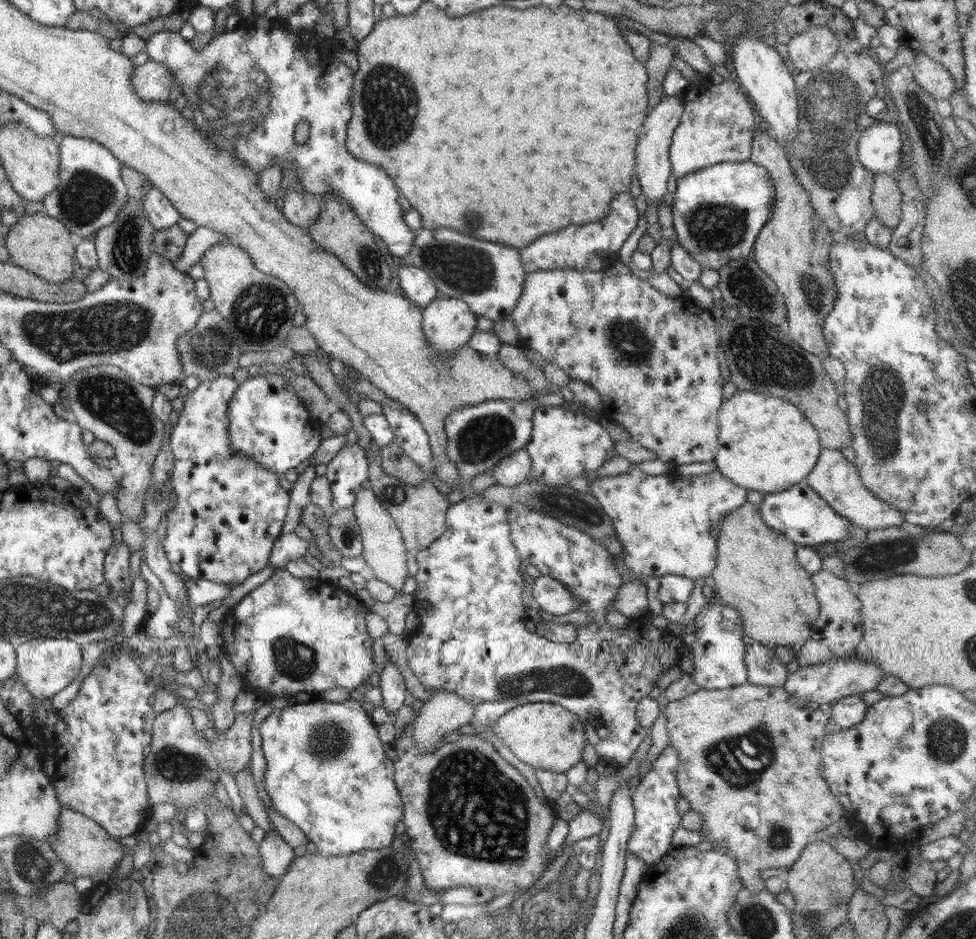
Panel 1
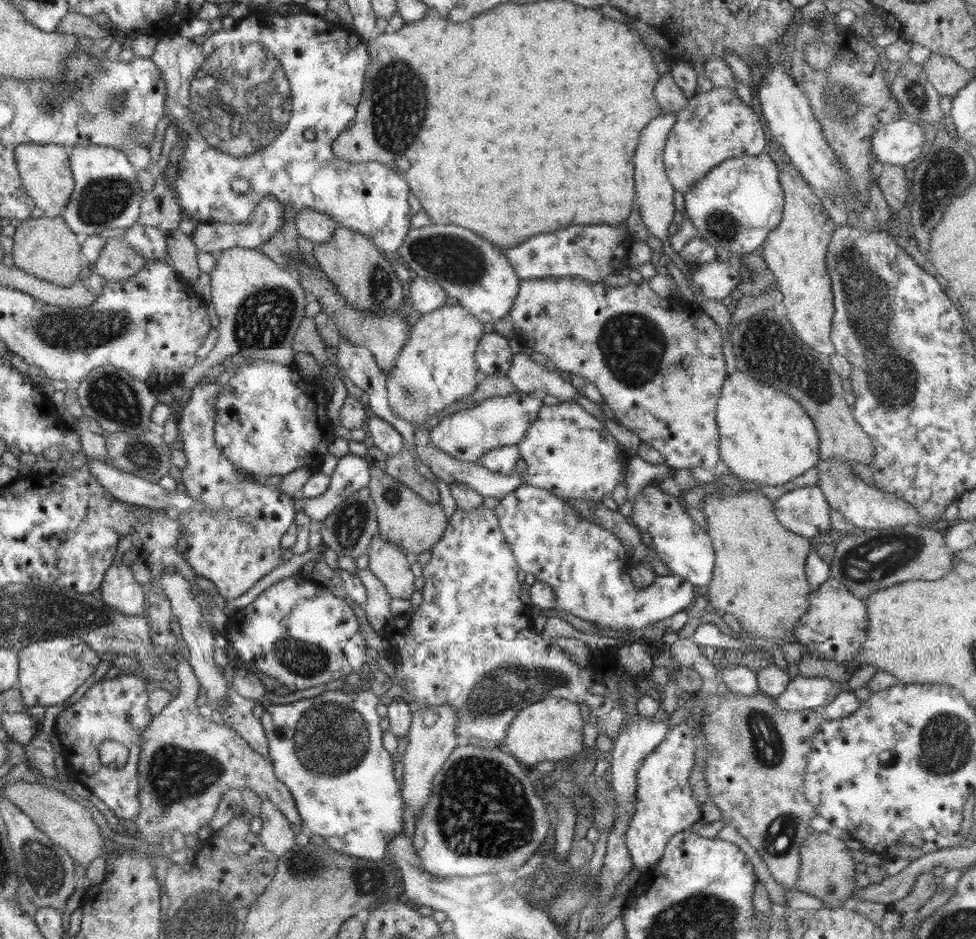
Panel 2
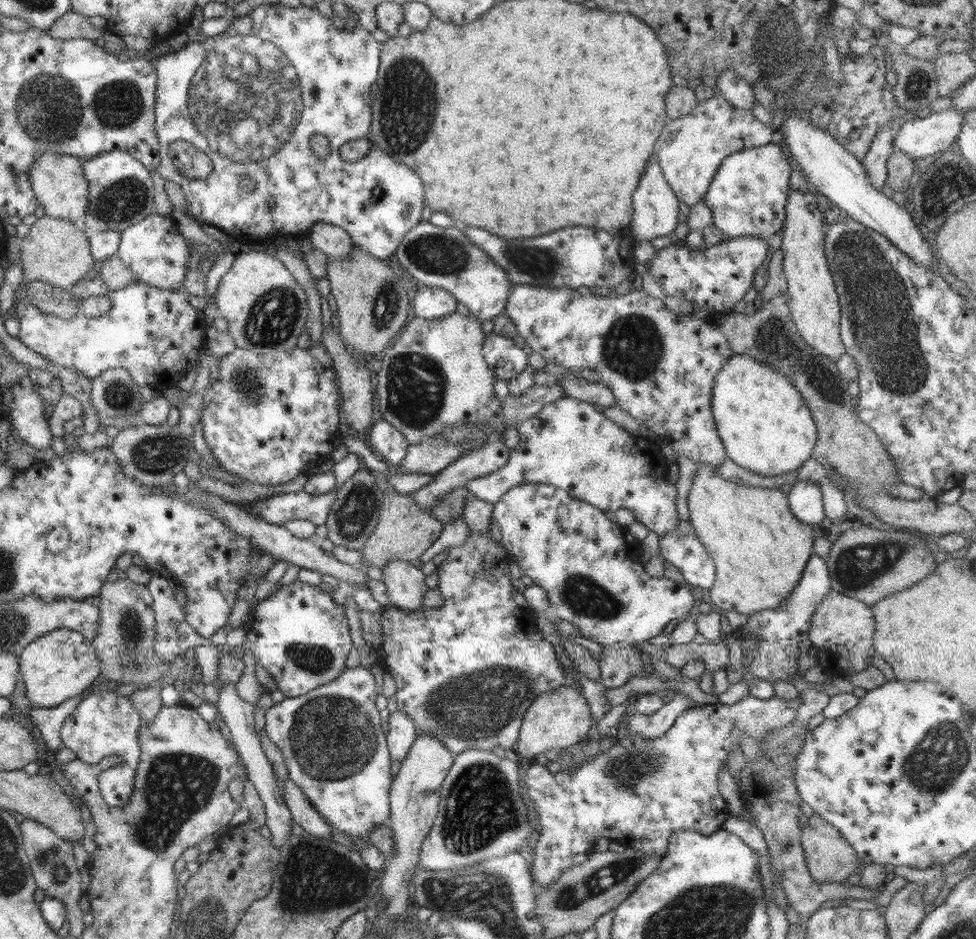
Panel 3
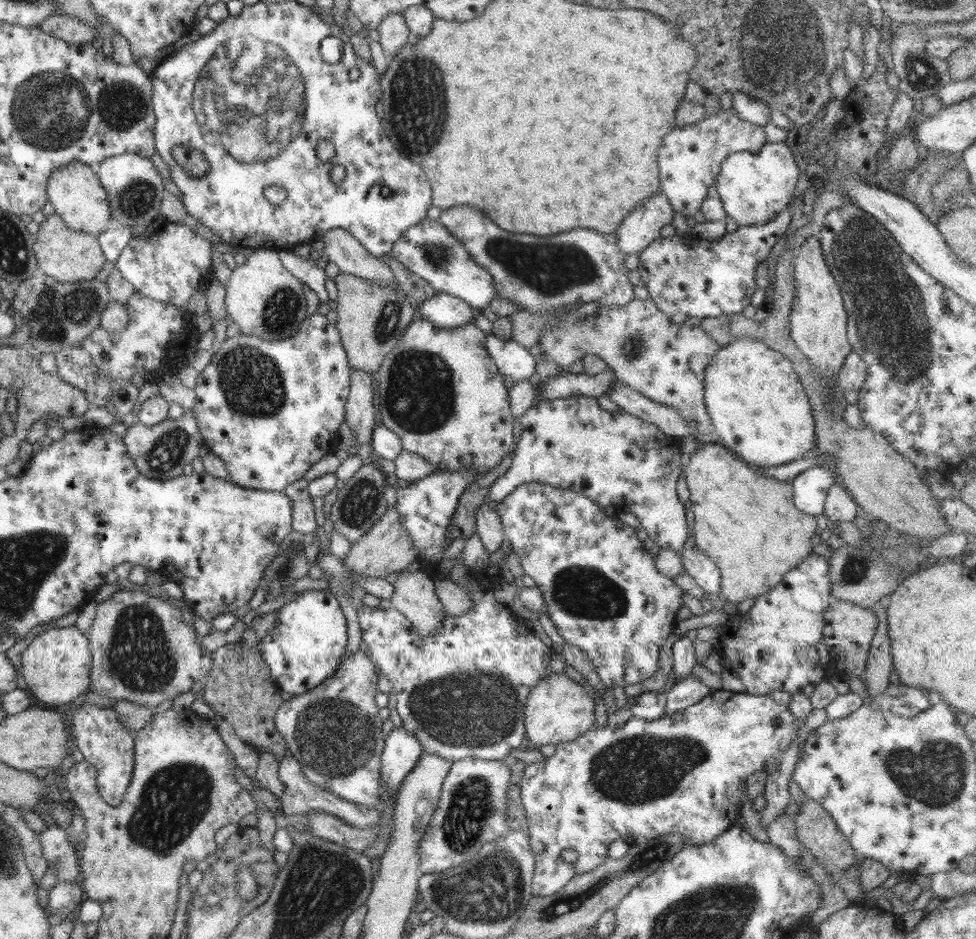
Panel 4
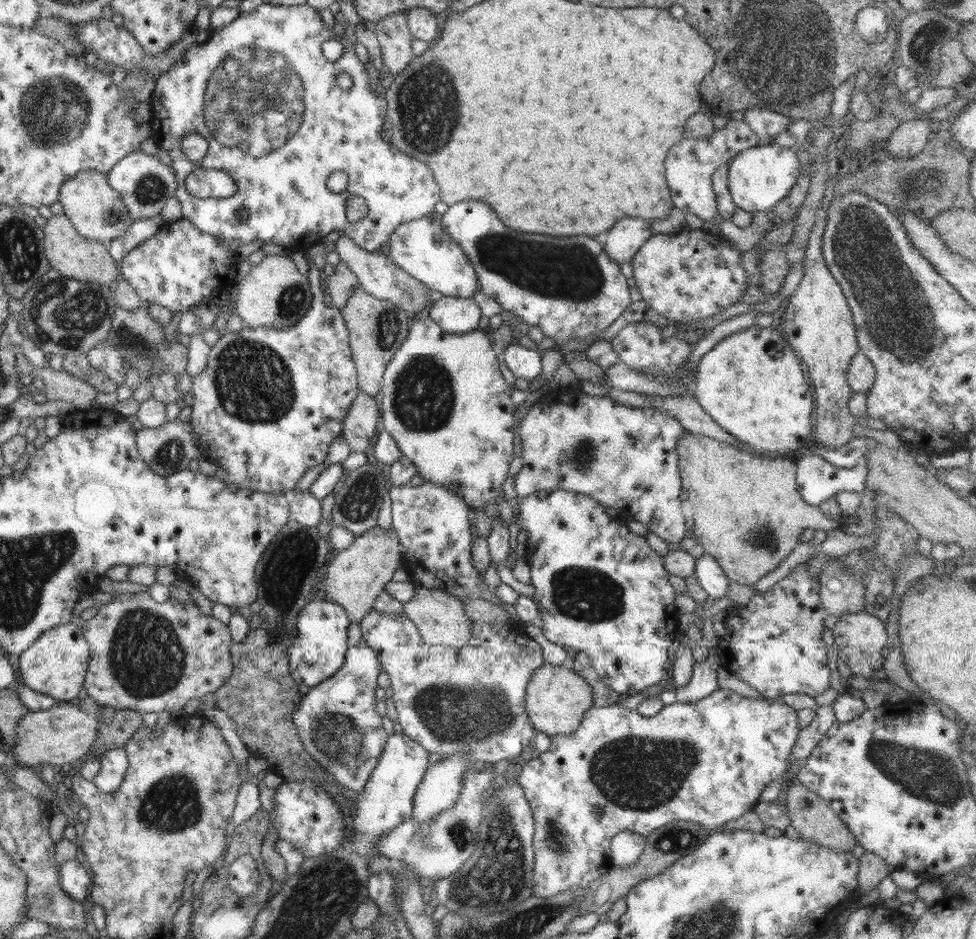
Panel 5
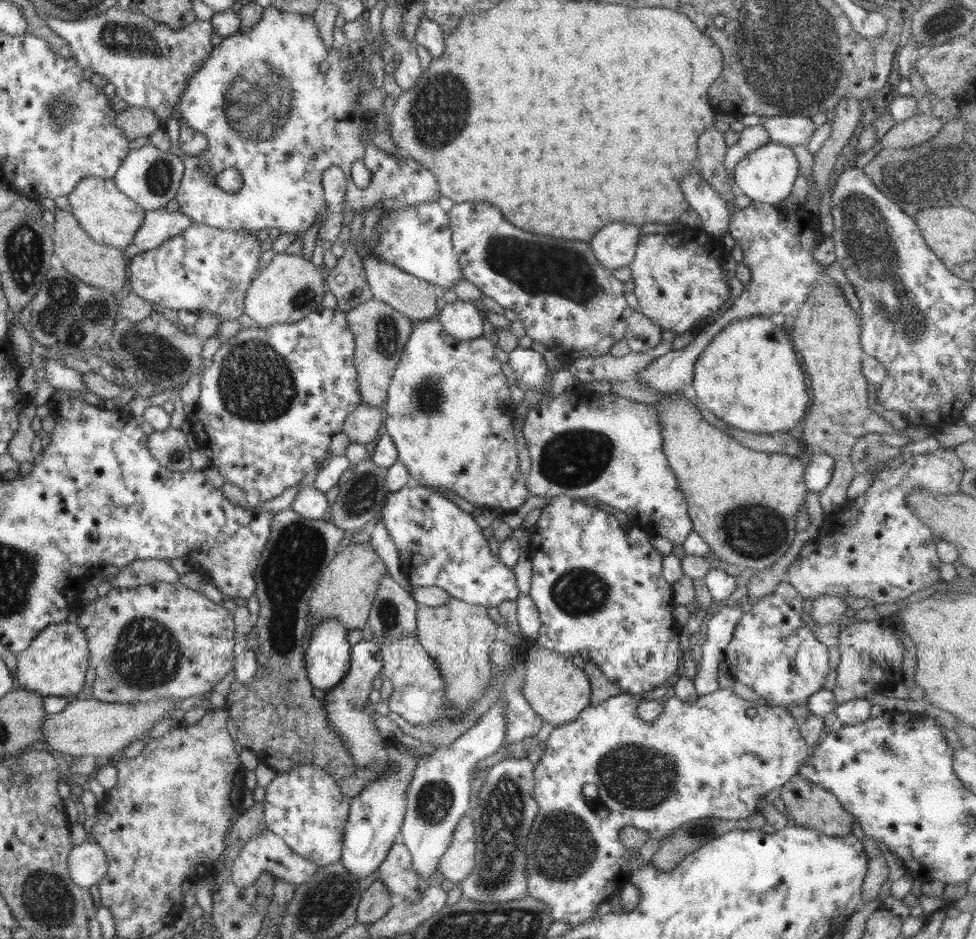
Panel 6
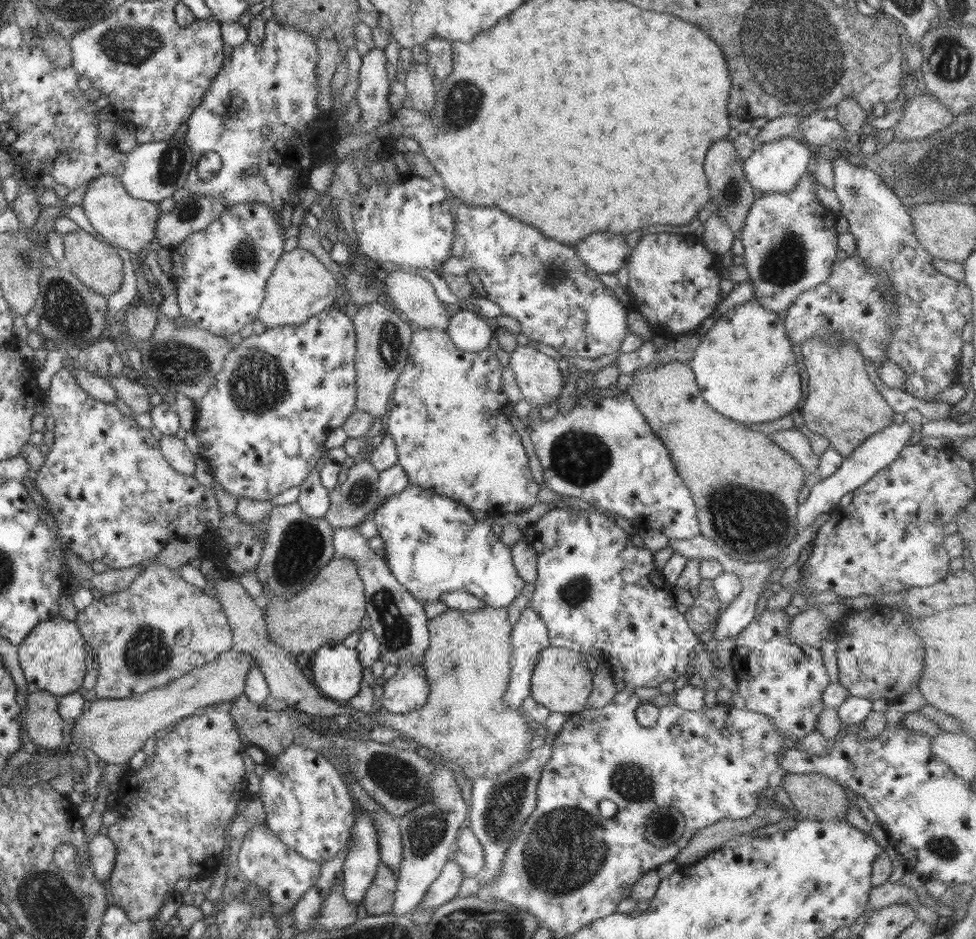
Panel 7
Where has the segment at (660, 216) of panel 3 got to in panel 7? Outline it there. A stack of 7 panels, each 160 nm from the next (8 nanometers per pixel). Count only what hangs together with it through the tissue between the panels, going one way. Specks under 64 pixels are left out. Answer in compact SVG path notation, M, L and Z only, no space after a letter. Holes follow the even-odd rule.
M594 232L584 242L581 240L574 245L574 248L585 267L597 275L620 270L631 253L624 236L614 232Z

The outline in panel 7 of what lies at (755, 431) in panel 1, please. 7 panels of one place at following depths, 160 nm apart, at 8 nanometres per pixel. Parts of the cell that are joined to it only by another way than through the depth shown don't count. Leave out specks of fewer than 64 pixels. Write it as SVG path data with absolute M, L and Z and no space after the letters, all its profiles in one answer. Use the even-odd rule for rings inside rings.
M754 300L737 304L732 310L718 314L716 323L703 338L688 363L694 371L701 395L716 412L751 425L778 420L801 406L804 398L800 372L791 340L785 331L785 320L780 319L779 313L766 310Z

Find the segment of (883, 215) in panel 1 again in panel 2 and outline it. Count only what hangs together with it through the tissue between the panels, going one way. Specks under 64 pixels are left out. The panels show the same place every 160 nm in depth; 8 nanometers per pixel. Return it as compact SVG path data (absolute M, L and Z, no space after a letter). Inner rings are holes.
M884 164L877 183L884 195L892 215L894 216L906 204L908 198L908 186L906 186L906 175L903 166Z

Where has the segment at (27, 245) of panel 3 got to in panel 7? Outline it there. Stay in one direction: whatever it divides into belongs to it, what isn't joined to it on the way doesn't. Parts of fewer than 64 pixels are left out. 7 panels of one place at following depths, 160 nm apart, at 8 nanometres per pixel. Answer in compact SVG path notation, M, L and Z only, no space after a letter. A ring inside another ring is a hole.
M79 229L76 232L62 235L60 245L65 248L65 266L88 288L91 288L98 294L104 295L106 298L116 293L120 288L123 277L123 262L120 255L116 253L116 249L112 245L109 245L108 242Z

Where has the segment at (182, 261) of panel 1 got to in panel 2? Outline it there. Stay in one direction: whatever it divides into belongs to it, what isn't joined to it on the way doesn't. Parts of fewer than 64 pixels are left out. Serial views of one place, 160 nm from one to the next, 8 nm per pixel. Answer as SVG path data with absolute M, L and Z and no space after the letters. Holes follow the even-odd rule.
M265 196L254 207L252 214L244 222L241 222L242 224L224 224L225 222L222 221L200 222L194 232L193 241L199 251L210 252L215 255L234 247L258 249L284 226L284 221L283 206L276 200L275 196Z

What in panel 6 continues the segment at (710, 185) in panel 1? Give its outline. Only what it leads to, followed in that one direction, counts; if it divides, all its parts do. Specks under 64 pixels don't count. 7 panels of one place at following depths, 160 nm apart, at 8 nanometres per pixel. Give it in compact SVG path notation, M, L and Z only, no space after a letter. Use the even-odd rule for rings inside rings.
M770 142L740 159L733 170L733 180L738 192L746 194L752 202L782 205L792 192L798 167L798 160L791 147Z

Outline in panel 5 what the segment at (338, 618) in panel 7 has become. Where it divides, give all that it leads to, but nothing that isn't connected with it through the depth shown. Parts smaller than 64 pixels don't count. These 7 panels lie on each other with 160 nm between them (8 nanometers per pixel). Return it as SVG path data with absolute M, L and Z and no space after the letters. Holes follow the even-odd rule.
M376 526L367 530L329 562L322 580L326 590L324 599L339 604L346 611L350 622L360 624L361 618L375 605L376 597L383 591L384 585L391 582L396 569L402 566L403 554L404 547L394 529L385 530Z

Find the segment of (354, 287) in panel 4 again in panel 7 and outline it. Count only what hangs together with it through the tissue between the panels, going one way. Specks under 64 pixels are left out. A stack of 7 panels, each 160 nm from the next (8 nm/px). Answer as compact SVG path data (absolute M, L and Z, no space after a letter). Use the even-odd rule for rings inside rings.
M383 300L369 305L359 306L350 313L357 338L356 354L354 357L356 371L357 399L356 408L369 412L373 417L385 418L398 375L405 367L408 358L408 347L411 343L411 336L415 329L411 322L408 322L401 314L392 310Z

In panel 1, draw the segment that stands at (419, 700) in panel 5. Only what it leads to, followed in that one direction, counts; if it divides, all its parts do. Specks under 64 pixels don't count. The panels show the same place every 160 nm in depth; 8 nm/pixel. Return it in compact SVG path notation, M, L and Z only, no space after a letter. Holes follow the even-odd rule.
M477 494L467 497L461 502L456 502L456 504L450 504L448 511L446 511L446 530L436 540L433 540L431 545L416 551L414 554L418 562L418 572L416 572L415 576L417 587L413 592L415 596L413 611L420 618L420 626L416 629L413 638L406 638L409 642L406 656L412 672L414 672L416 678L426 688L430 690L433 688L434 691L453 692L460 695L464 700L472 704L472 717L476 719L478 724L482 724L486 728L490 722L496 722L500 719L500 716L504 716L512 708L518 708L524 703L552 702L559 704L578 717L578 721L583 724L584 732L588 736L590 746L596 750L596 754L608 766L623 768L632 760L639 744L642 744L642 740L649 736L647 729L638 722L636 715L638 703L642 698L648 696L653 686L657 686L660 677L665 672L668 672L668 669L681 664L681 657L689 650L689 647L682 638L675 636L666 628L660 630L655 627L655 616L651 612L648 612L648 615L643 617L630 620L626 628L621 629L613 629L605 618L595 618L590 624L575 627L577 637L570 644L557 643L556 641L545 639L539 634L530 632L530 630L526 629L528 616L524 609L527 606L522 603L523 576L520 576L522 560L510 536L509 516L506 514L504 507L497 503L486 501Z

